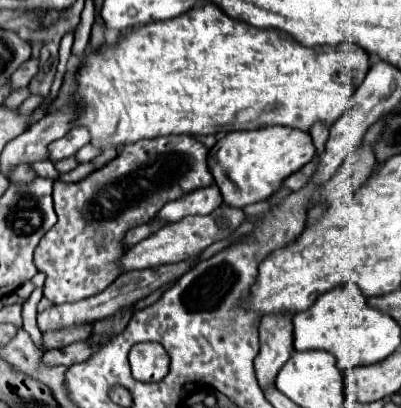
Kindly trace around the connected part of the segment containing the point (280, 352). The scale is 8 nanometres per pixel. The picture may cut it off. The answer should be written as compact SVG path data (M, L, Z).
M270 313L270 315L261 316L258 333L260 350L258 355L256 355L256 361L254 361L254 369L256 369L256 375L258 375L258 383L260 383L262 387L268 387L268 385L274 383L276 373L278 373L280 367L290 359L290 353L292 353L292 349L294 349L294 347L292 347L292 313Z

